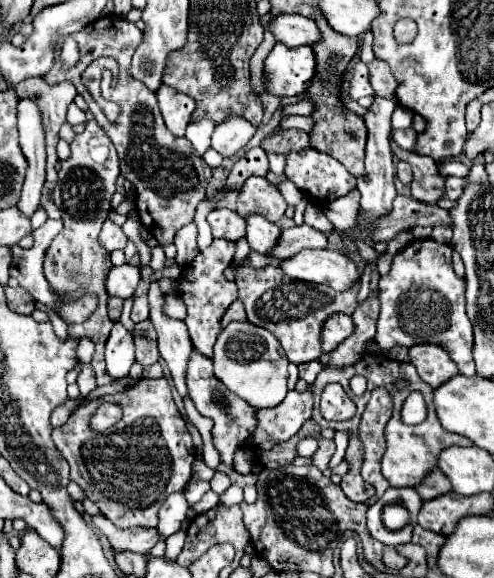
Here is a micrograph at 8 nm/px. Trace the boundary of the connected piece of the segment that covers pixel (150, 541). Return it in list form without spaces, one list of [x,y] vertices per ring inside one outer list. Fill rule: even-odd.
[[[92,515],[90,519],[92,519],[92,525],[98,527],[106,535],[112,549],[116,549],[116,551],[128,549],[128,551],[144,555],[160,541],[156,527],[152,527],[152,529],[118,529],[104,515]]]

